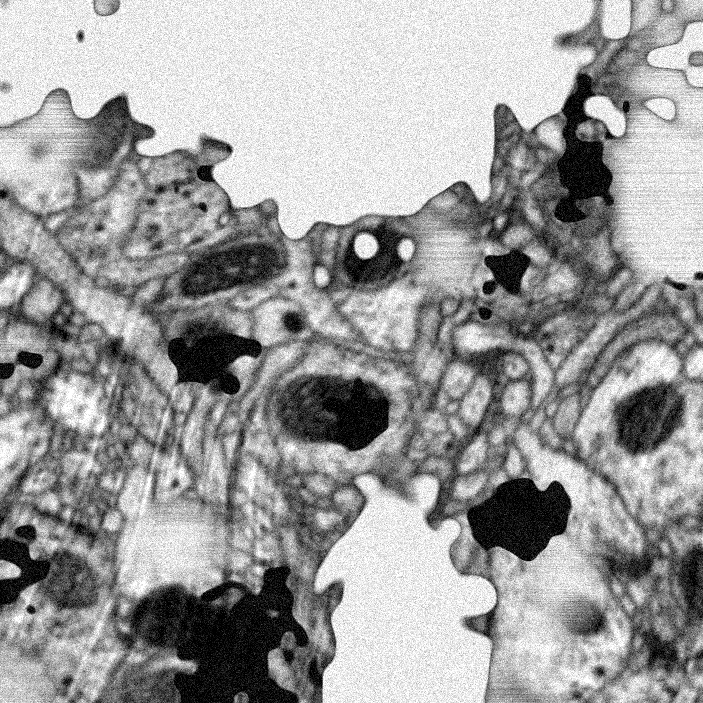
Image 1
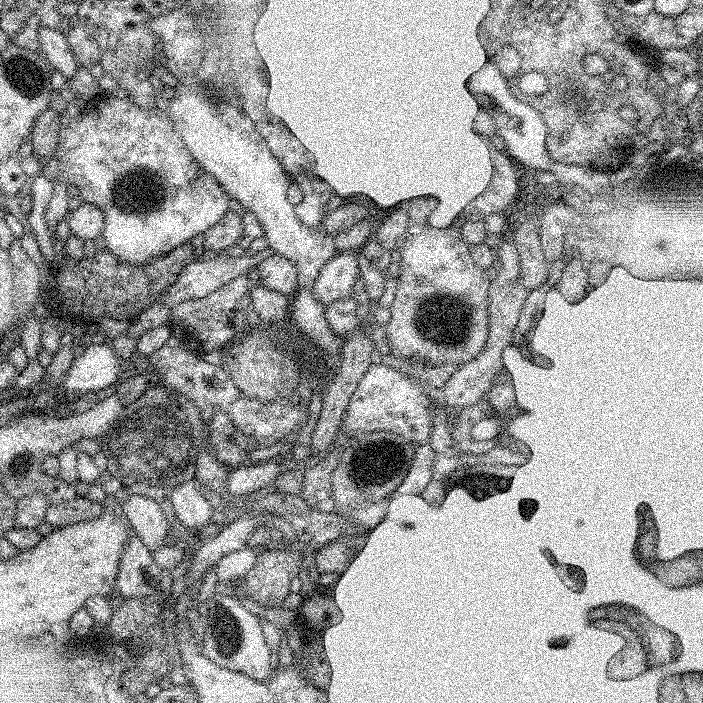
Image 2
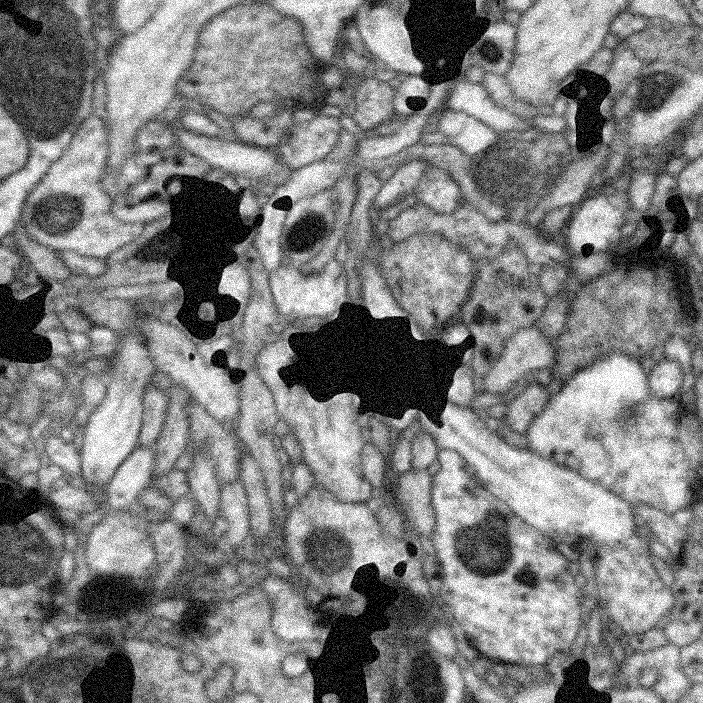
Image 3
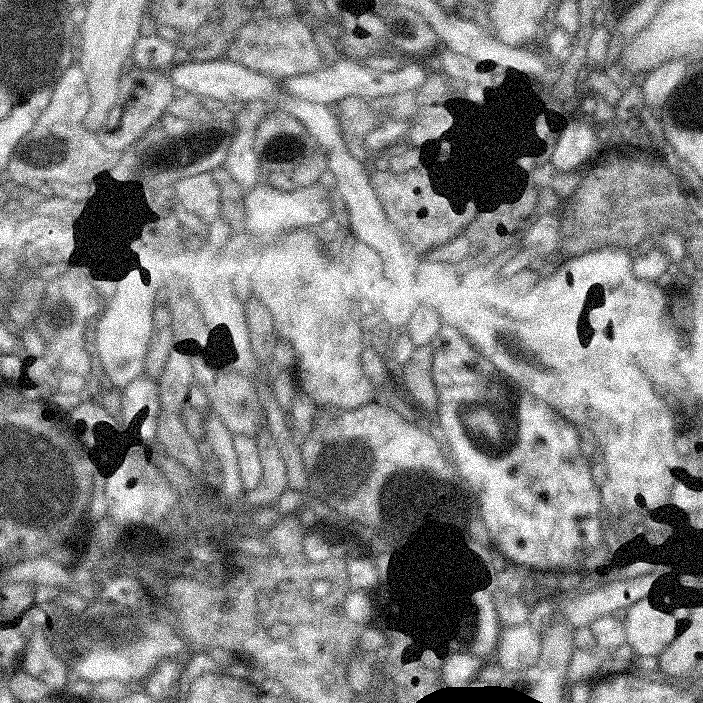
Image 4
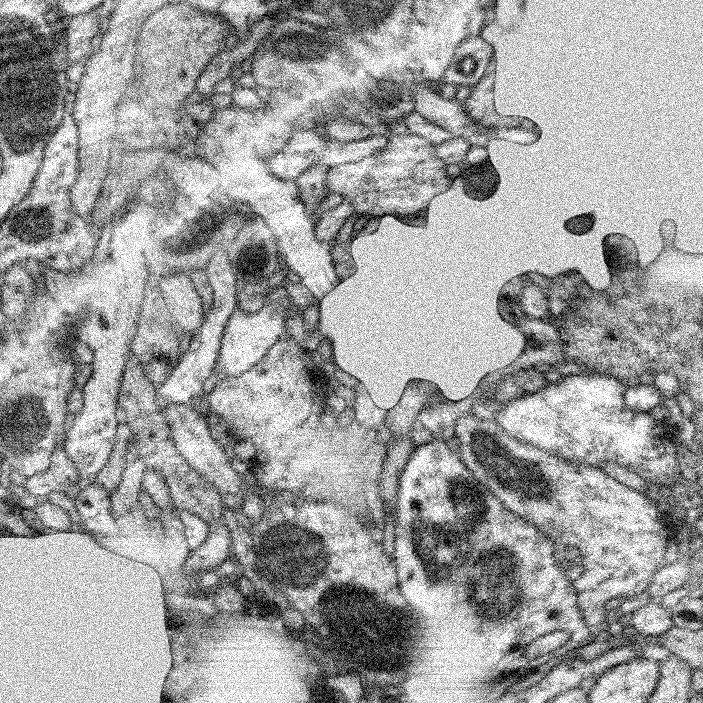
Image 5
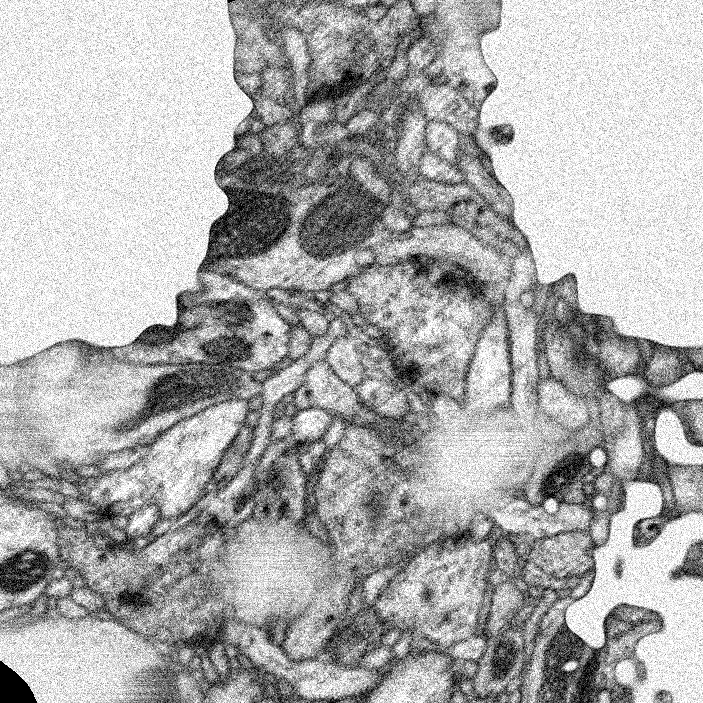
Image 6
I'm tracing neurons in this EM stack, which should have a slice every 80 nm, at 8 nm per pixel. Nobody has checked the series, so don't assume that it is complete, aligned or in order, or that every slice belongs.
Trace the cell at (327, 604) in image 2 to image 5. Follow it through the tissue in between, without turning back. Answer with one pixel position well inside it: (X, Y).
(176, 45)

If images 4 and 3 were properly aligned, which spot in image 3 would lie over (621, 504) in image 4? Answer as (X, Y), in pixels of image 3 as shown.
(605, 625)

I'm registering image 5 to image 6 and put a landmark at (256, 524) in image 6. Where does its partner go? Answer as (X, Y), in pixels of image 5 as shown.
(528, 312)

